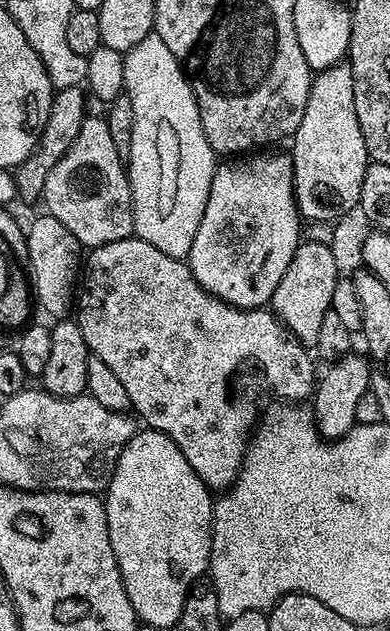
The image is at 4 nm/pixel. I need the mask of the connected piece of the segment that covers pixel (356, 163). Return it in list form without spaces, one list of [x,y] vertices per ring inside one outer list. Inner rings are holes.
[[[341,62],[313,75],[310,94],[306,102],[306,114],[302,114],[302,122],[295,136],[291,137],[291,144],[290,155],[294,170],[296,209],[300,211],[305,221],[318,224],[337,222],[359,205],[362,178],[366,178],[366,170],[370,161],[366,142],[362,138],[362,126],[358,126],[358,113],[354,111],[354,74],[346,62]]]

